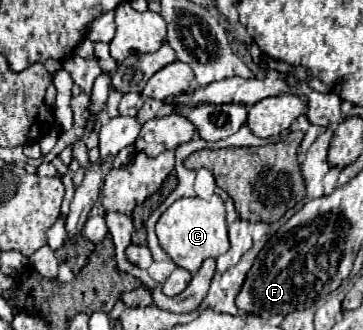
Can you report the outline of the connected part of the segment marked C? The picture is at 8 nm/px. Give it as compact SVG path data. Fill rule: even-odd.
M214 194L210 200L180 198L160 216L156 224L156 236L162 250L174 260L174 264L194 274L206 258L216 258L230 248L224 202L218 194Z

